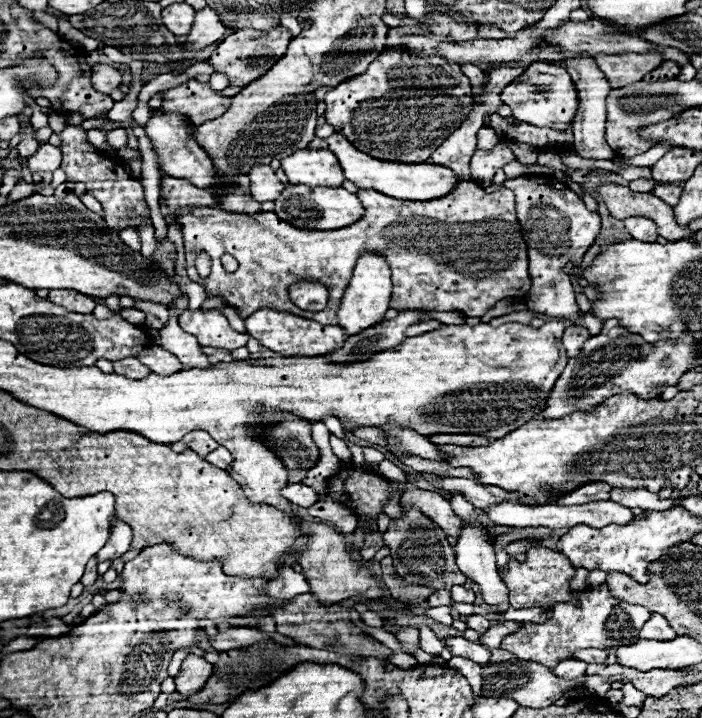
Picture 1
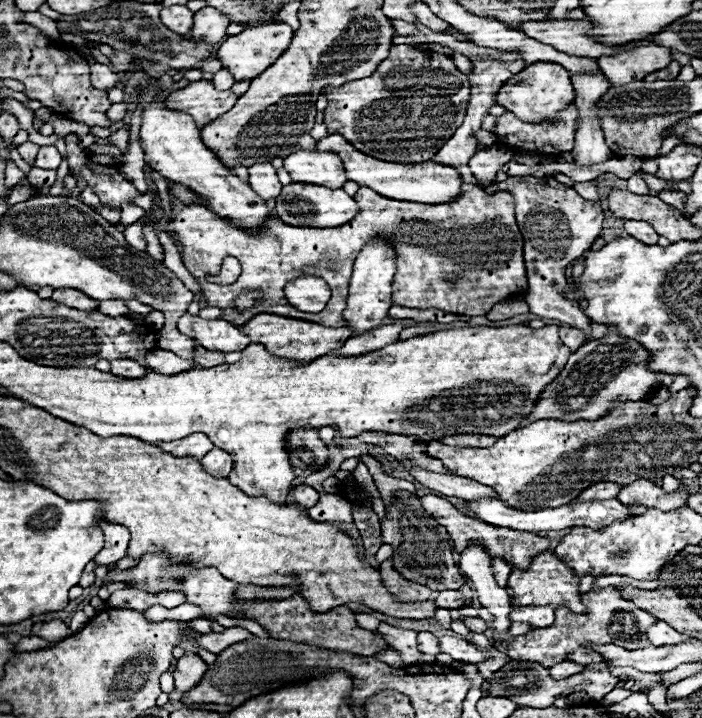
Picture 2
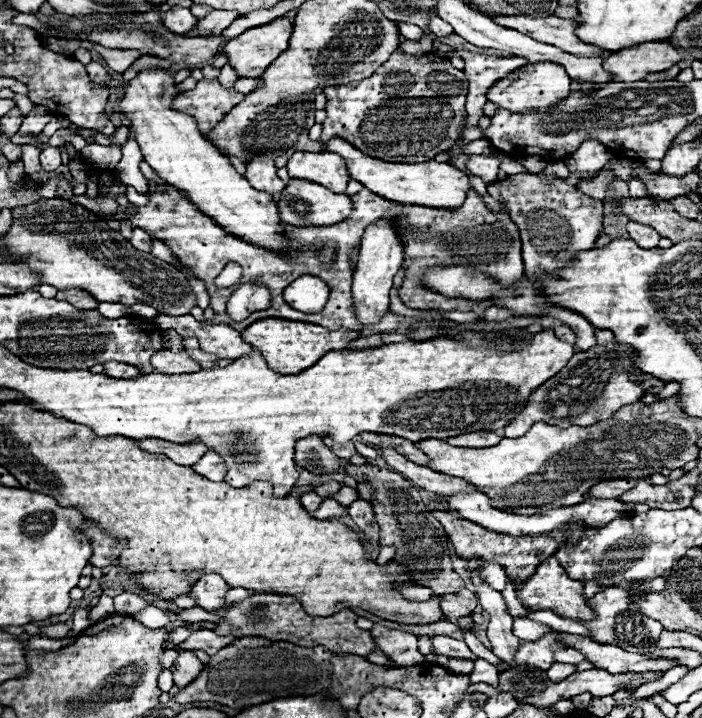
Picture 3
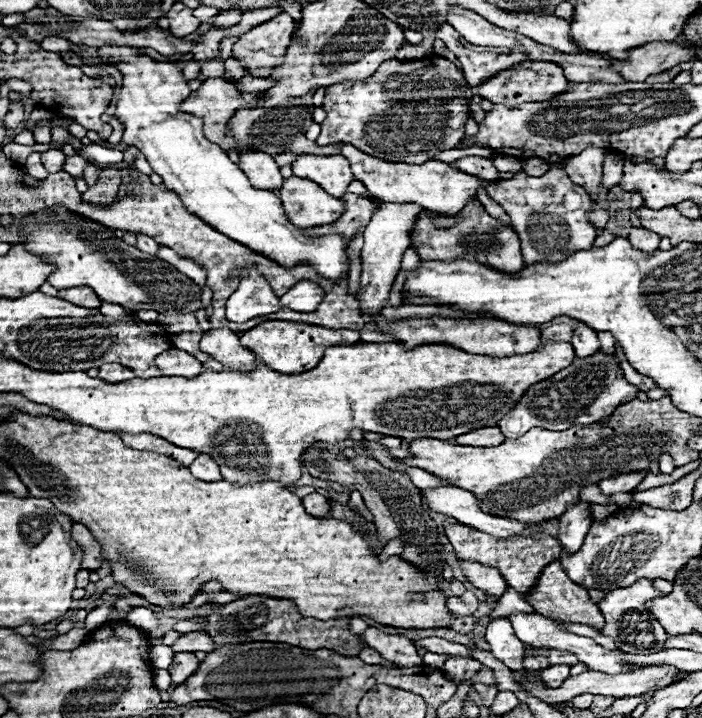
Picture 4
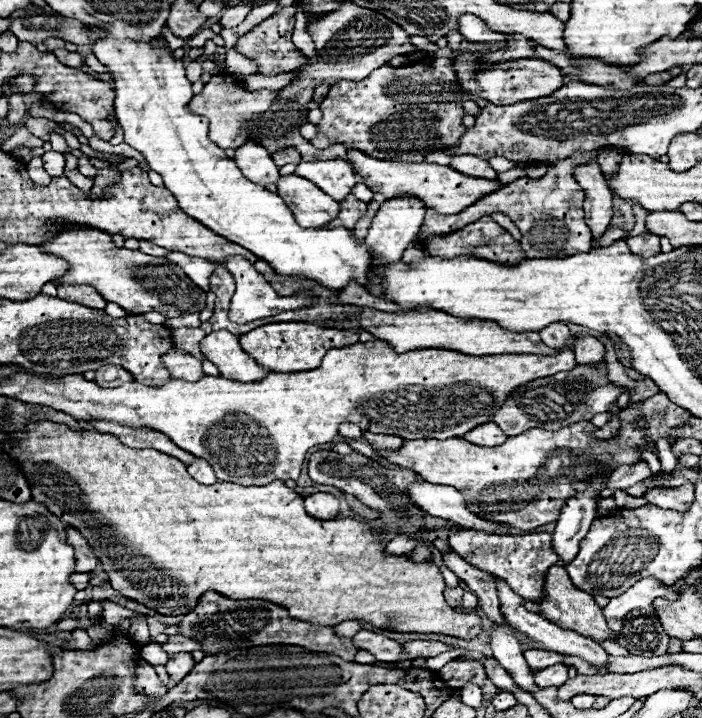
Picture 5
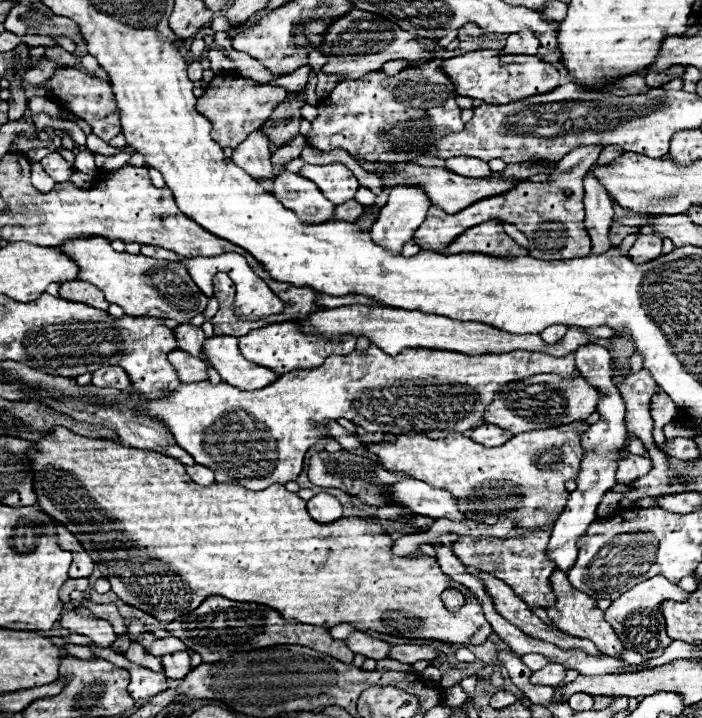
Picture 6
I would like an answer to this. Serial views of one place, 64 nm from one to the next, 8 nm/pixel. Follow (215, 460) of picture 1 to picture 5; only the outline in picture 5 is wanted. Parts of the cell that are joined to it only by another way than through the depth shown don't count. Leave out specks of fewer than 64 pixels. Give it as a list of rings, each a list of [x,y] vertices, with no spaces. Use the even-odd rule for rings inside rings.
[[[202,458],[194,460],[194,462],[188,466],[188,472],[190,472],[192,478],[196,478],[196,480],[202,482],[202,484],[218,482],[218,478],[216,478],[216,474],[214,474],[214,468],[212,468],[208,462],[204,462]]]

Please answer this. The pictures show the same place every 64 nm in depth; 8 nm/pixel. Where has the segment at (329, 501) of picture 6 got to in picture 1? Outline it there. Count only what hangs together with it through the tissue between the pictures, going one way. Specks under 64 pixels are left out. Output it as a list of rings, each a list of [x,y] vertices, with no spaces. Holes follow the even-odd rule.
[[[286,484],[280,490],[280,494],[288,498],[292,504],[298,504],[302,508],[310,508],[318,500],[318,494],[310,486],[304,486],[304,484]]]

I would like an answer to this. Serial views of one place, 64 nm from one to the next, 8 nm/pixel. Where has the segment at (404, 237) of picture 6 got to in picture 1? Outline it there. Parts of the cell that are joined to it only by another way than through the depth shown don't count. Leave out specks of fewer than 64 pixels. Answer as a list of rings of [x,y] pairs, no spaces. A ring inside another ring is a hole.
[[[378,254],[360,256],[356,262],[356,268],[354,268],[354,276],[352,276],[348,288],[344,290],[344,296],[342,296],[342,302],[338,308],[338,326],[342,326],[346,336],[360,334],[362,330],[374,326],[376,322],[380,322],[384,318],[384,314],[388,310],[390,294],[392,294],[392,280],[390,280],[388,262]]]

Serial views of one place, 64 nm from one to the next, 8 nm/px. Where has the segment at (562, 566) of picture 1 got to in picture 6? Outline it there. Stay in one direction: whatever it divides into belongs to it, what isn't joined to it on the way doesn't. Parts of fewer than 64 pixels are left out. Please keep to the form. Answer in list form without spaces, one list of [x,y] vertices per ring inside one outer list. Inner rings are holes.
[[[558,568],[550,576],[550,586],[552,586],[552,592],[556,594],[556,604],[550,606],[550,608],[546,608],[552,624],[556,628],[560,628],[562,632],[566,632],[566,634],[572,634],[572,636],[578,636],[578,638],[586,638],[586,640],[596,642],[596,648],[602,654],[608,654],[608,656],[618,658],[624,646],[622,646],[620,638],[616,636],[616,632],[612,630],[612,626],[604,620],[604,612],[596,606],[596,600],[590,598],[588,594],[580,592],[580,590],[574,590],[574,586],[568,582],[566,574],[562,570],[558,570]]]

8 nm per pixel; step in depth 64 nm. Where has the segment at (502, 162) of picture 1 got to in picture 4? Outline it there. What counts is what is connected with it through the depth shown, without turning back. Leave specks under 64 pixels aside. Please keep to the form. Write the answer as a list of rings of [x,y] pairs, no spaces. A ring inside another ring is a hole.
[[[466,156],[466,158],[460,158],[452,164],[454,168],[466,172],[466,174],[472,174],[472,176],[478,176],[480,180],[498,180],[498,170],[494,168],[492,164],[492,158],[482,158],[482,156]]]

